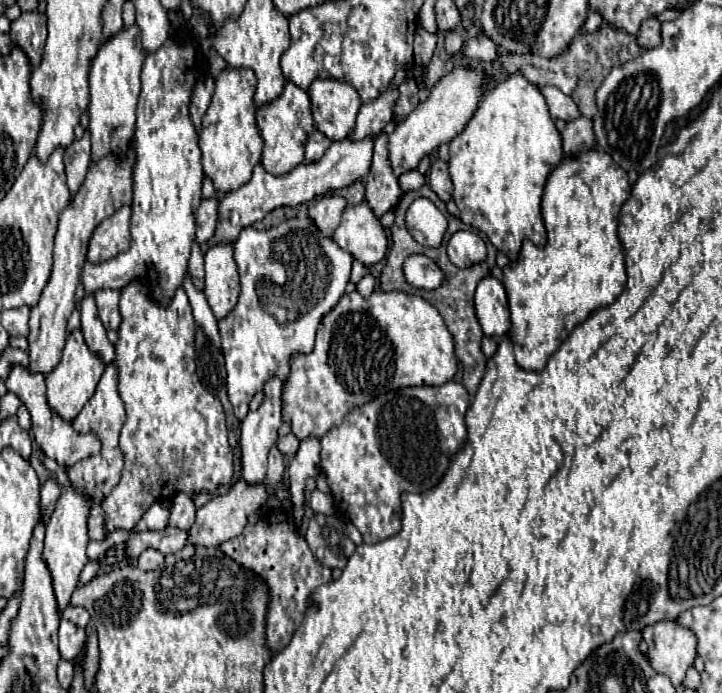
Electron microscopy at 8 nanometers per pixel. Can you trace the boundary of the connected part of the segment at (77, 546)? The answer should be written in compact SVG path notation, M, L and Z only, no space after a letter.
M66 485L62 489L62 495L56 503L56 509L50 517L50 523L46 525L46 539L44 539L42 557L44 557L44 561L48 561L48 571L52 573L52 587L54 587L54 593L56 593L60 613L68 607L70 597L72 597L74 589L78 587L80 573L82 573L84 565L88 563L88 557L86 557L86 545L88 545L86 519L88 519L88 511L90 509L88 509L86 497L76 493L70 485Z

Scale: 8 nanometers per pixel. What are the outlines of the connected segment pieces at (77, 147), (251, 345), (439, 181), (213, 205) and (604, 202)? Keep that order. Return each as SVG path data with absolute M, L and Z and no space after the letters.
M86 135L64 149L64 165L66 165L66 185L70 189L70 197L76 197L76 189L84 183L84 177L90 167L90 135Z
M304 217L288 219L282 225L264 231L256 231L252 227L242 229L234 241L234 261L238 267L242 291L236 307L224 319L220 319L220 339L228 371L228 397L236 417L242 421L248 415L252 397L262 391L272 377L278 377L282 383L288 379L292 355L312 353L320 321L336 307L338 299L344 295L354 259L332 239L324 237L314 227L312 219Z
M436 159L430 167L430 173L428 173L428 185L430 189L442 199L442 201L448 201L452 197L452 179L450 179L450 173L448 173L448 163L442 161L442 159Z
M204 199L196 211L196 241L206 243L216 229L218 199Z
M588 149L584 153L574 153L572 157L564 157L562 163L558 167L554 167L554 171L550 173L550 177L546 181L544 195L542 195L542 217L544 217L544 225L546 225L546 231L548 231L548 243L546 243L546 247L535 247L532 246L531 241L524 240L518 261L514 265L506 265L504 267L504 279L502 279L506 295L508 295L508 305L510 305L510 321L512 321L510 337L512 337L512 343L514 343L516 363L520 367L530 369L530 371L544 369L548 357L560 347L560 343L568 337L568 333L576 325L580 325L580 321L584 321L592 311L596 311L596 309L600 309L604 305L610 305L624 291L624 285L626 285L626 265L624 265L624 247L622 247L620 237L618 237L618 213L620 213L620 207L624 205L624 201L628 199L628 195L630 195L630 183L628 183L626 171L620 165L614 165L614 161L612 161L612 157L608 153L598 151L598 149Z

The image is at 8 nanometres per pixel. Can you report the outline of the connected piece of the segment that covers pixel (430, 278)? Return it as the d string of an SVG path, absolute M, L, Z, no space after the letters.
M424 253L410 255L404 261L402 269L404 269L404 277L406 277L408 285L412 285L416 289L434 291L442 285L442 269L436 265L434 259L426 257Z

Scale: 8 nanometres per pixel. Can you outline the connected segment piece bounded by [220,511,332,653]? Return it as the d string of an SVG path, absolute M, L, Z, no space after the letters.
M286 511L274 513L268 519L260 519L256 525L248 523L238 537L222 543L220 549L232 557L232 561L244 565L244 569L250 569L268 585L266 647L270 653L278 653L288 645L294 631L300 627L310 593L316 587L332 581L330 567L316 561L306 541L298 535L294 519Z

